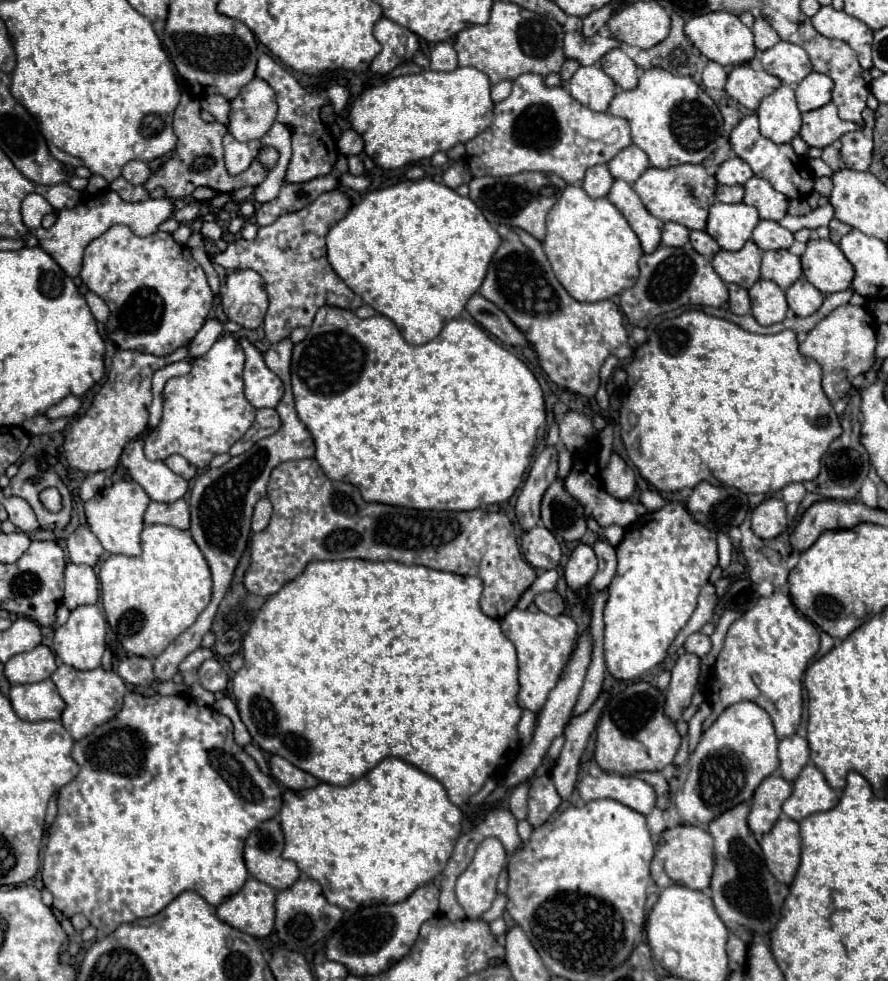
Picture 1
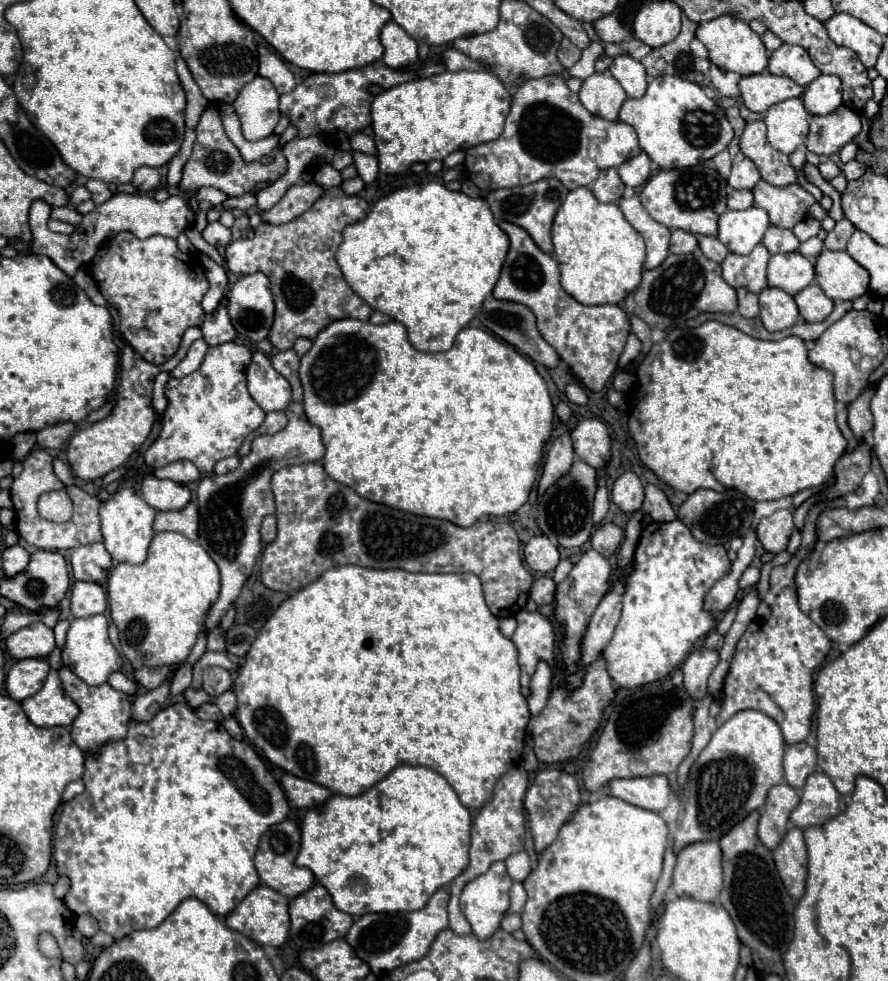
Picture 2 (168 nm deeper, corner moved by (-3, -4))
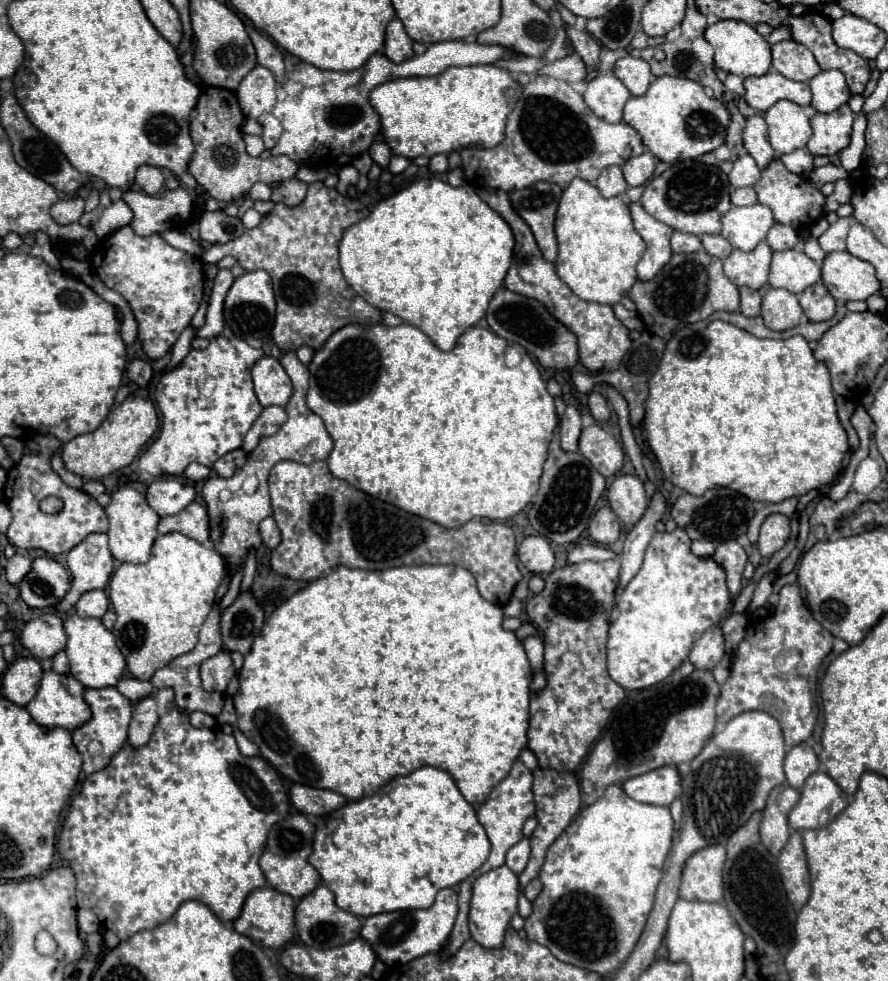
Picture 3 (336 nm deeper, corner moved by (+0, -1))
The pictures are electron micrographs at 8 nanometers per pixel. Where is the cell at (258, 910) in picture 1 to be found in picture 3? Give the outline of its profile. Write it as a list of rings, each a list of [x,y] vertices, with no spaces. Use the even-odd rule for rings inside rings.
[[[259,887],[249,893],[249,897],[243,903],[241,915],[233,921],[233,929],[241,935],[253,939],[261,947],[279,949],[293,937],[293,913],[295,913],[295,901],[293,897],[279,893],[271,887]]]

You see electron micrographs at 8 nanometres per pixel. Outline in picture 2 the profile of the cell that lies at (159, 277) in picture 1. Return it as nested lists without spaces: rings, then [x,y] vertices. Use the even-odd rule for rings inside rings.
[[[118,232],[108,248],[94,258],[92,276],[102,296],[118,310],[122,336],[144,360],[156,366],[176,354],[186,328],[204,322],[206,314],[200,302],[208,292],[208,280],[202,262],[192,254],[182,254],[174,238],[140,240],[132,232]]]

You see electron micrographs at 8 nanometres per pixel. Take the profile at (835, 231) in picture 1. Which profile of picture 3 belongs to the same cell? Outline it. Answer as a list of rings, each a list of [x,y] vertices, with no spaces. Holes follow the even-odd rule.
[[[839,217],[833,225],[829,225],[829,229],[817,239],[819,245],[823,247],[823,251],[827,251],[827,253],[845,251],[845,241],[847,241],[851,223],[853,223],[851,217]]]

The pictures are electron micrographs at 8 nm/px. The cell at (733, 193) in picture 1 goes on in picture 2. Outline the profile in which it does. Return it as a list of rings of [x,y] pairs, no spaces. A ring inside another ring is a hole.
[[[732,190],[728,196],[728,208],[746,210],[754,204],[754,196],[750,190]]]

